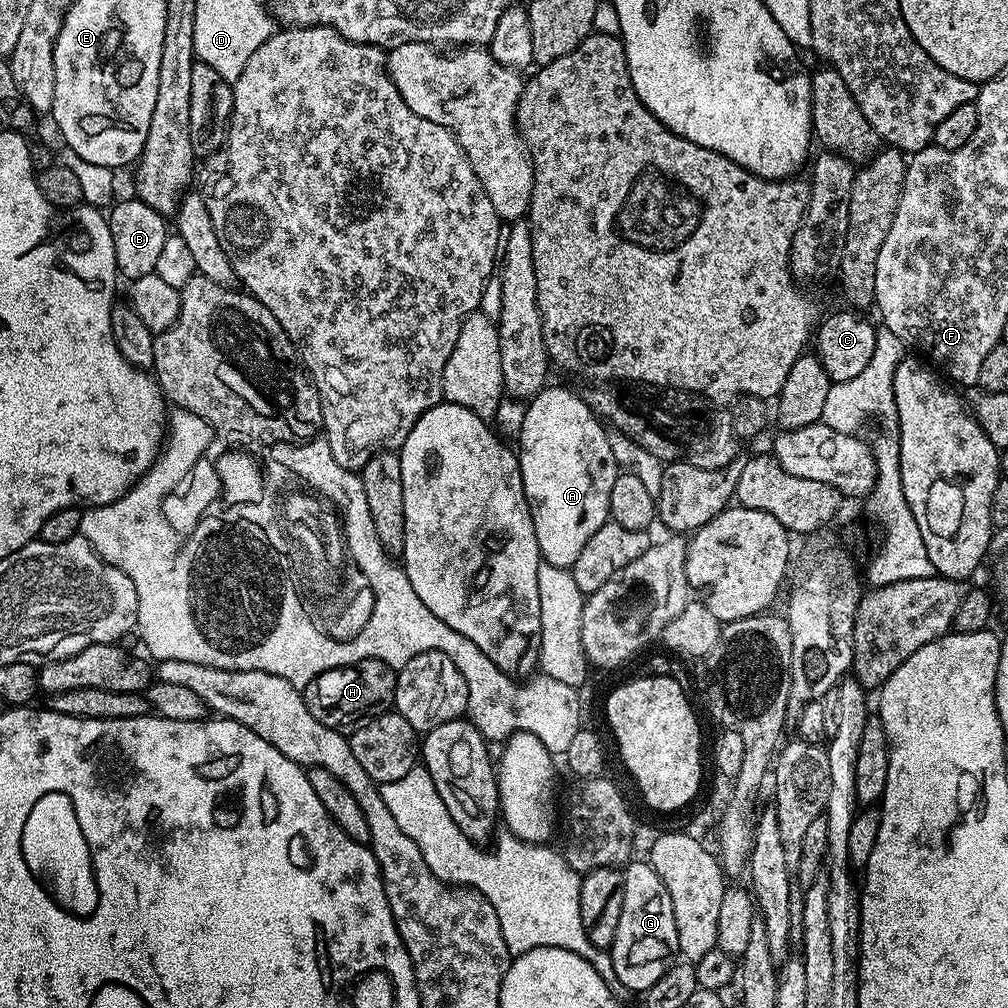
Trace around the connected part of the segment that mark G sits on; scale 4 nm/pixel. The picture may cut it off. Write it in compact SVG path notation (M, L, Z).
M632 862L622 873L622 918L618 918L618 934L614 934L610 949L611 975L616 976L622 987L643 994L664 979L680 951L678 930L674 926L674 906L670 906L670 894L666 894L666 886L662 886L662 878L658 878L651 864Z

